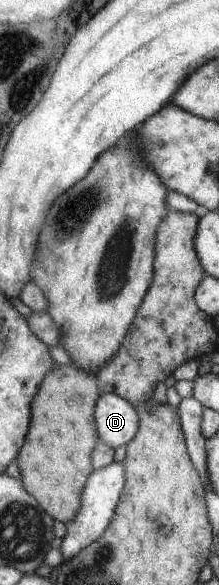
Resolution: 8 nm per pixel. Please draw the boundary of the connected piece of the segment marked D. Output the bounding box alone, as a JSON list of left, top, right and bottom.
[93,392,139,450]

